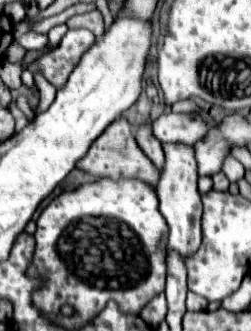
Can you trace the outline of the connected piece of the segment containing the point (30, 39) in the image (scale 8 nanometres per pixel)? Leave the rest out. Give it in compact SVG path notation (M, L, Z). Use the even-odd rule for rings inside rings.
M28 32L20 38L16 38L16 42L20 46L24 46L26 50L42 50L48 44L48 36L46 34L38 34L38 32Z

